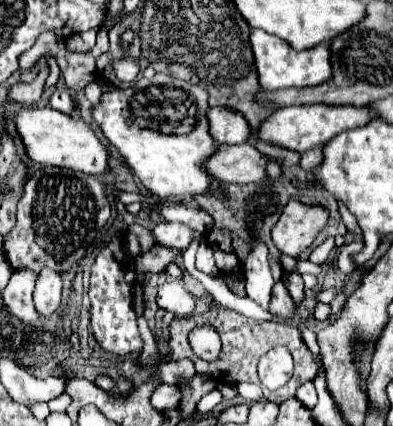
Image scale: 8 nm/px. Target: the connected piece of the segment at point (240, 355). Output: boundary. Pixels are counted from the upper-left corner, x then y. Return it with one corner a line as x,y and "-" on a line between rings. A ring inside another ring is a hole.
212,301
210,309
202,315
190,315
186,319
174,319
170,323
170,341
168,341
168,353
164,357
164,361
178,361
178,359
192,359
194,365
196,365
196,371
200,375
208,375
210,379
214,379
216,383
228,383
228,385
238,385
242,381
246,383
260,383
258,377
256,377
256,367
258,367
258,361
262,355
266,355
266,351
270,351
272,347
276,345
286,345
294,357
294,375
292,379
278,391
268,391
264,389
264,397
268,401
274,401
274,403
282,403
284,399
290,399
294,397
296,389
300,387
300,383
306,383
306,381
314,381
318,371
324,369
324,363
322,363
322,355
314,357
310,353
310,349
306,347
300,331
296,327
290,327
288,321
272,321
272,323
260,323
260,321
254,321
254,319
248,319
246,315
242,313
236,313
216,301
-
204,325
210,325
218,331
220,339
222,339
222,351
218,355
218,359
214,361
204,361
200,359
192,347
190,347
190,331
196,329
196,327
204,327

